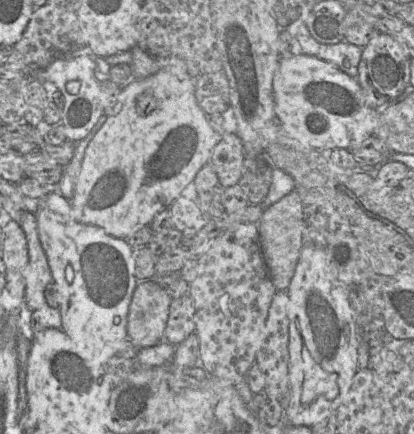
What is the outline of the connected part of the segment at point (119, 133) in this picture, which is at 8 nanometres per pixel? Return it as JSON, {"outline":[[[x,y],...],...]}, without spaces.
{"outline":[[[161,67],[155,74],[145,79],[132,79],[126,86],[120,86],[117,103],[102,127],[95,133],[88,144],[81,169],[75,185],[75,191],[70,205],[73,218],[83,224],[94,225],[105,230],[114,238],[128,240],[139,229],[150,226],[154,217],[161,211],[168,209],[181,196],[182,190],[193,182],[198,171],[209,163],[212,151],[221,140],[222,135],[215,132],[206,120],[205,113],[199,107],[195,97],[195,79],[192,79],[182,67]]]}

